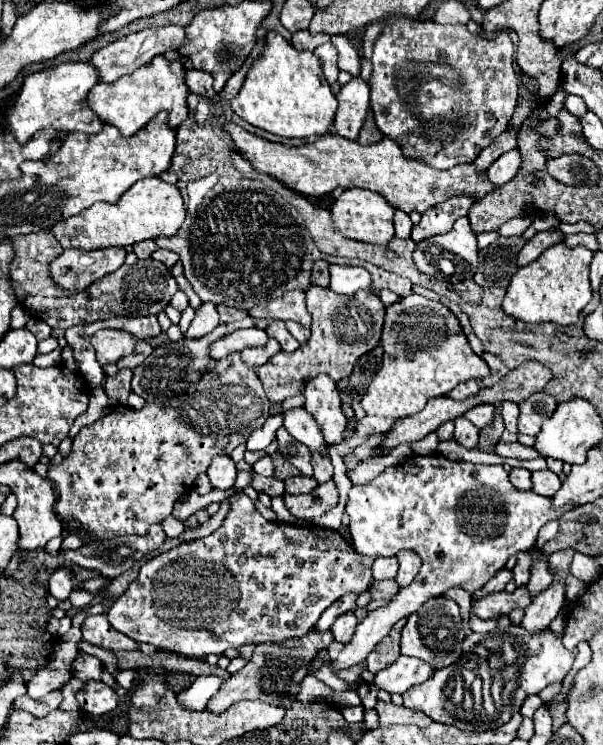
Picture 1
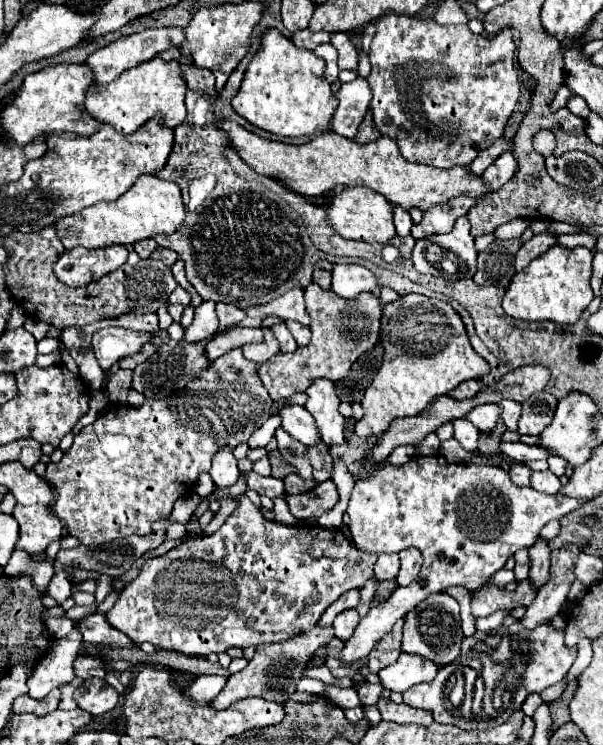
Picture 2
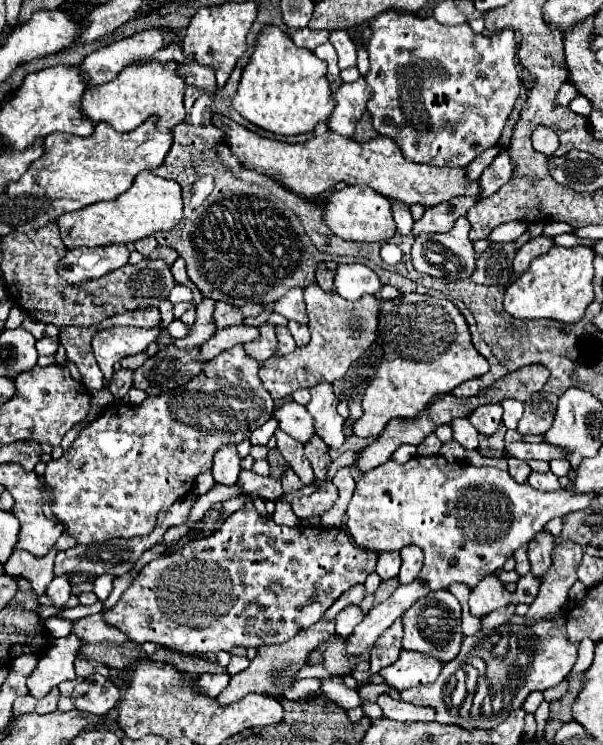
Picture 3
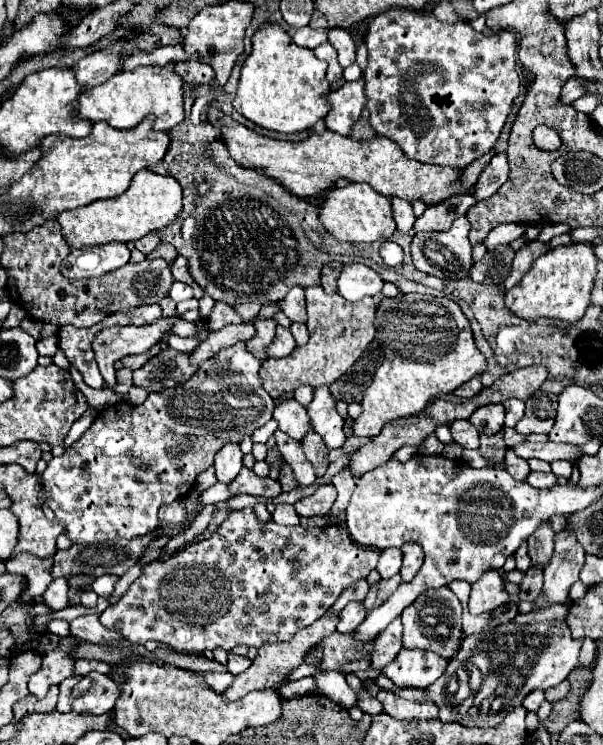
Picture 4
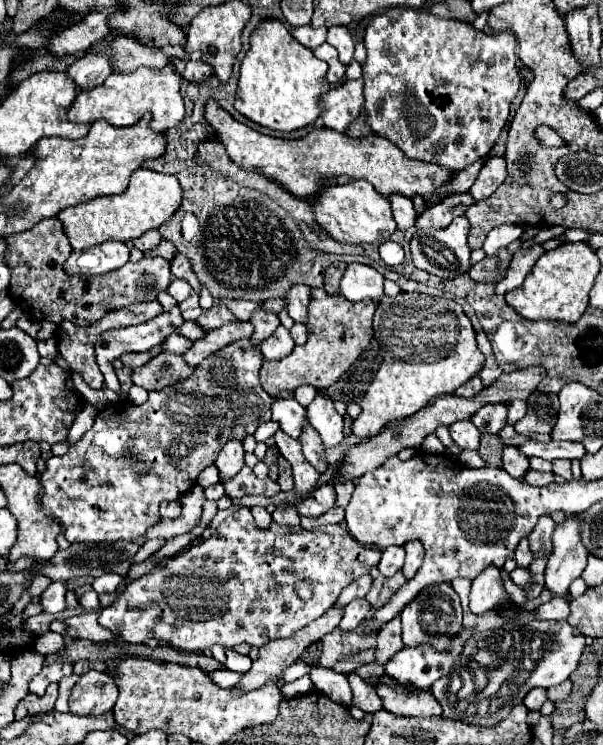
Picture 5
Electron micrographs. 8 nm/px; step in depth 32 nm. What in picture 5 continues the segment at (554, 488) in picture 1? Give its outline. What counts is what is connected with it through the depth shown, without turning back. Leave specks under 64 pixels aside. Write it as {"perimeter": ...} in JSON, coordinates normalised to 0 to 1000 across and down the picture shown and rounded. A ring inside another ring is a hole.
{"perimeter":[[[876,631],[869,636],[869,644],[879,650],[879,652],[902,652],[902,650],[912,650],[915,647],[915,636],[905,636],[905,634],[892,634],[892,631]]]}

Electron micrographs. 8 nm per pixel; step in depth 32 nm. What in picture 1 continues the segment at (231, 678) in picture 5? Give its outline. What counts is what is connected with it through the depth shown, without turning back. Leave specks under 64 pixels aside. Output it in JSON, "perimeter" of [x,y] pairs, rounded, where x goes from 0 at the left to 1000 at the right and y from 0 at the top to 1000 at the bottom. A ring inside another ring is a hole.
{"perimeter":[[[362,907],[325,910],[315,923],[308,923],[295,932],[295,940],[312,953],[335,953],[345,945],[345,940],[352,937],[352,932],[358,932],[365,926],[368,915],[371,913],[365,913]]]}

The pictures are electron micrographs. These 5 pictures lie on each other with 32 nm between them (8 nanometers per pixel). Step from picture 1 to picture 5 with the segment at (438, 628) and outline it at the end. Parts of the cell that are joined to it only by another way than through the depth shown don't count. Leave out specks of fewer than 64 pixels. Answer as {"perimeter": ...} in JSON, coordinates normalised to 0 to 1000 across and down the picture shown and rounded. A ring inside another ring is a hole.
{"perimeter":[[[743,781],[716,784],[697,795],[670,819],[667,819],[667,859],[673,867],[716,864],[720,870],[743,870],[746,854],[756,854],[766,843],[766,811],[760,797]]]}

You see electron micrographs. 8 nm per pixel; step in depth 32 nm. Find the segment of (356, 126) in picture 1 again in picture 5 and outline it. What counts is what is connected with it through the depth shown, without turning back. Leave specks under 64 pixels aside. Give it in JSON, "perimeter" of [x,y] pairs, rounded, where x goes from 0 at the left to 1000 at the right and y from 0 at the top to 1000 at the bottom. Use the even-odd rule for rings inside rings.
{"perimeter":[[[574,107],[554,118],[547,118],[537,129],[531,129],[531,145],[534,145],[534,164],[541,172],[570,177],[574,169],[597,153],[604,129],[604,110],[594,107]]]}

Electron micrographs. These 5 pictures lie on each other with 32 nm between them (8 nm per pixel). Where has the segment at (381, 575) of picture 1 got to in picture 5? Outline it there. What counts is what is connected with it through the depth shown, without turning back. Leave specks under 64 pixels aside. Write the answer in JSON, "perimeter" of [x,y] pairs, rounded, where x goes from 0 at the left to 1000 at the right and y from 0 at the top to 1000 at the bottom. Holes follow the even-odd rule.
{"perimeter":[[[647,733],[637,738],[633,744],[633,752],[627,754],[627,765],[637,770],[637,773],[650,773],[653,768],[660,768],[670,757],[670,733]]]}

